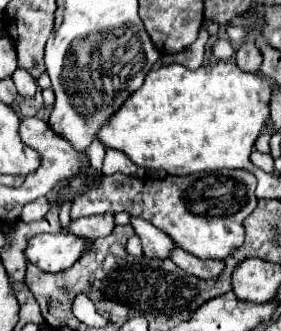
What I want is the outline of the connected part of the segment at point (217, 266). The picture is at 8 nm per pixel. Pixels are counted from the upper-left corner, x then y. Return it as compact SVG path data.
M175 249L171 253L171 259L189 275L195 275L199 279L211 279L211 277L219 277L219 273L223 273L225 265L223 261L211 261L211 259L199 259L183 249Z

